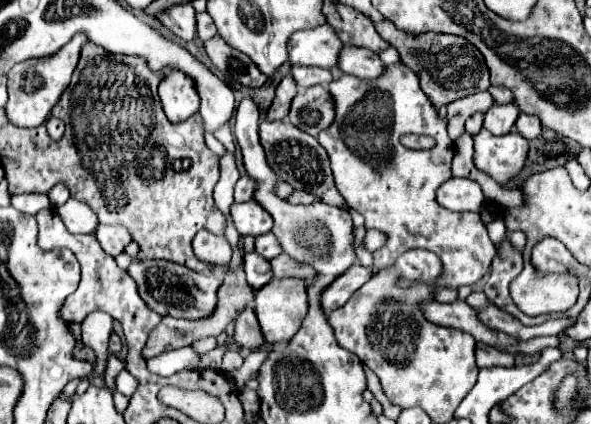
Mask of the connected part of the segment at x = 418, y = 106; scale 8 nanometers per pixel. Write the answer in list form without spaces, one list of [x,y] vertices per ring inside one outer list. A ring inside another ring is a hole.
[[[397,63],[387,67],[387,75],[383,75],[383,79],[359,79],[343,75],[329,85],[329,91],[335,97],[337,115],[333,125],[321,131],[317,139],[329,153],[337,191],[343,195],[347,205],[365,217],[365,229],[377,229],[387,235],[385,245],[373,253],[375,269],[391,267],[395,259],[409,249],[427,249],[439,255],[443,265],[439,279],[433,283],[435,287],[459,289],[463,285],[473,287],[479,283],[489,273],[491,259],[495,257],[495,247],[479,213],[453,213],[435,201],[437,187],[451,177],[453,141],[447,135],[447,119],[441,119],[437,115],[437,109],[419,87],[419,77],[407,65]],[[407,133],[429,135],[437,139],[437,147],[429,151],[405,149],[401,145],[401,135]]]

